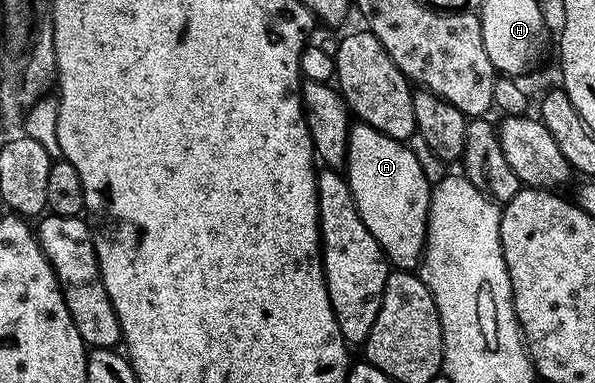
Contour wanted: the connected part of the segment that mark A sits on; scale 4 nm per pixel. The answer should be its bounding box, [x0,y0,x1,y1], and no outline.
[345,122,433,269]

